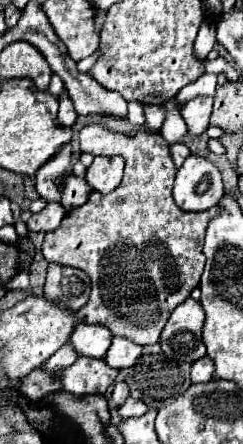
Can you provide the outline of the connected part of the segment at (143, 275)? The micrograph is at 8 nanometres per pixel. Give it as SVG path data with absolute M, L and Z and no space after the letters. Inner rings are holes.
M89 124L79 132L81 152L94 156L123 156L125 158L125 176L121 184L109 192L91 192L89 200L81 208L69 210L61 224L45 232L43 256L47 262L61 266L75 266L83 270L91 280L91 294L87 304L77 312L77 318L83 324L101 324L111 330L113 336L129 338L137 344L157 344L163 326L167 324L171 312L191 296L199 286L205 256L201 252L207 222L219 212L215 206L205 212L183 212L175 206L171 188L177 168L171 160L169 144L159 134L137 132L135 136L115 134L101 124Z

